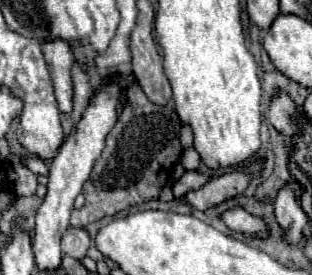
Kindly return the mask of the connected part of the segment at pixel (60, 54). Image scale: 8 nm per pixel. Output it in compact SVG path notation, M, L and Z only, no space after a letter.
M56 40L56 42L42 44L42 50L52 74L58 108L62 114L70 114L74 106L74 80L72 80L74 58L70 54L70 48L62 40Z

